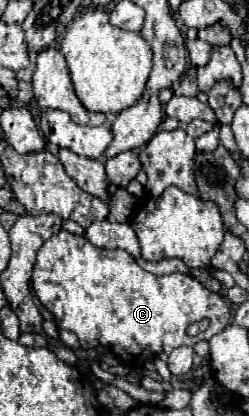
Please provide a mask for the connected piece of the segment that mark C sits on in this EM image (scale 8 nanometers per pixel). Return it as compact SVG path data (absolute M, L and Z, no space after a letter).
M67 230L57 232L49 238L37 252L37 262L33 268L33 292L37 294L39 302L55 316L55 322L63 330L71 330L77 334L81 348L93 348L97 344L111 346L113 352L125 362L127 356L143 356L151 354L157 356L161 352L169 354L179 346L195 346L201 336L187 336L187 326L209 318L211 324L205 330L205 340L213 334L225 330L231 320L231 306L215 292L209 292L189 274L169 274L169 276L155 276L145 272L131 254L125 250L103 250L93 246L87 238L71 234Z

